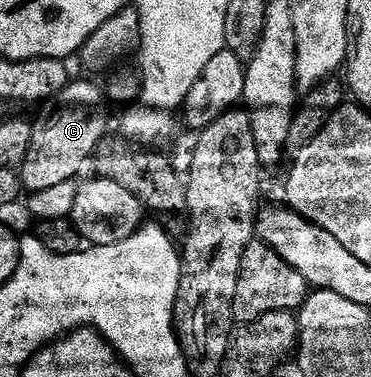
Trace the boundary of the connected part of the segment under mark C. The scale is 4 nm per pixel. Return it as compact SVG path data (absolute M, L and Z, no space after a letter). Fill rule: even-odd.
M74 79L41 106L42 118L33 122L32 147L20 166L23 190L35 193L74 181L77 173L87 168L97 144L108 133L106 105L108 98L101 84Z

